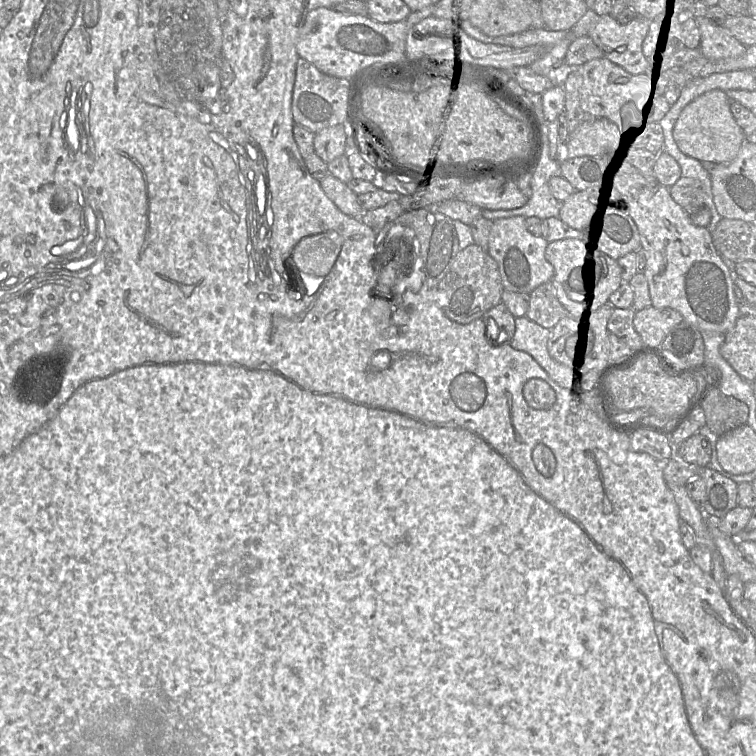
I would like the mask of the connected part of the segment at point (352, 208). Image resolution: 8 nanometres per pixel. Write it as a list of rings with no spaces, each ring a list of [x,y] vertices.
[[[328,173],[322,180],[318,180],[325,195],[344,214],[351,217],[360,217],[363,209],[354,193],[346,183]]]

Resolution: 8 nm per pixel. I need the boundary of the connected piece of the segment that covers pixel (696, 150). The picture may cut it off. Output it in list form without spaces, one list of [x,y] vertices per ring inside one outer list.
[[[710,90],[684,107],[673,128],[673,138],[685,155],[714,164],[733,160],[743,142],[744,134],[730,110],[731,99],[722,90]]]

